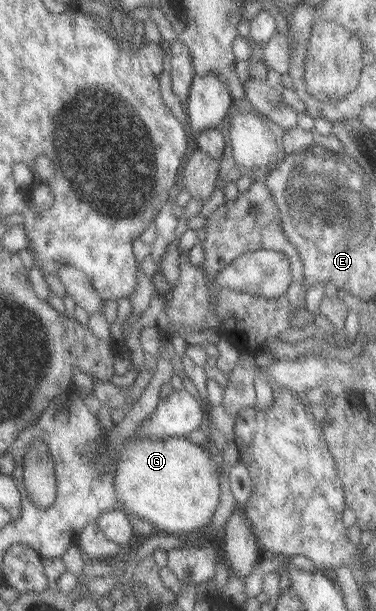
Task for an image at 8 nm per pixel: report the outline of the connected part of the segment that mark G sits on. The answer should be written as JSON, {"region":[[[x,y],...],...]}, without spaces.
{"region":[[[187,437],[131,440],[120,449],[114,461],[113,491],[121,502],[122,511],[126,516],[135,516],[153,525],[157,533],[170,535],[170,533],[193,531],[209,523],[217,508],[220,492],[217,464],[218,459],[214,451],[190,442]]]}

